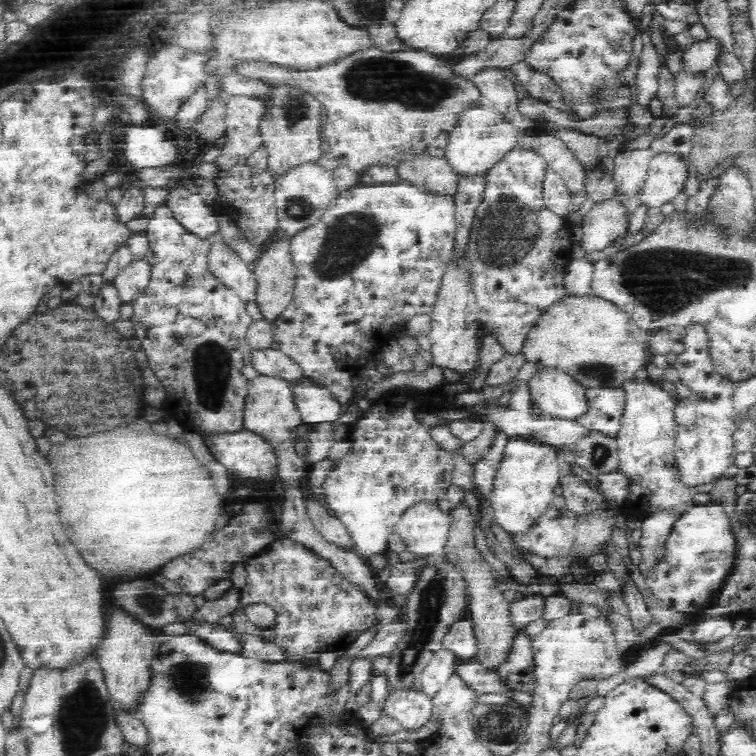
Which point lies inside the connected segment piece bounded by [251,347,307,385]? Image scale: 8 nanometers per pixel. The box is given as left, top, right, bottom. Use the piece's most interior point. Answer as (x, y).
(269, 361)

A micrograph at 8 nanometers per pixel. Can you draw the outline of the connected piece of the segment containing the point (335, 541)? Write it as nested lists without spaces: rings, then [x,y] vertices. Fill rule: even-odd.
[[[314,497],[306,502],[311,520],[328,543],[347,552],[357,552],[348,528],[340,520],[328,515],[328,510],[324,508],[320,498]]]

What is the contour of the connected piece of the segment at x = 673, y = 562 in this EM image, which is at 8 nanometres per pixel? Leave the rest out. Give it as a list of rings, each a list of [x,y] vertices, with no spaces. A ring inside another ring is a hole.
[[[708,503],[692,506],[676,519],[667,541],[667,554],[647,585],[663,606],[679,612],[700,613],[702,606],[719,591],[724,574],[734,566],[734,536],[731,518],[722,506]]]

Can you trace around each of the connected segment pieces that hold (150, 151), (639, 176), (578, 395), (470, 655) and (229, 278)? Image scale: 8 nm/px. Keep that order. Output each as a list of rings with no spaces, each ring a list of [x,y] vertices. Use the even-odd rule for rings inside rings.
[[[151,123],[124,127],[124,142],[117,146],[126,162],[136,170],[158,168],[175,164],[177,146],[161,129]]]
[[[624,148],[609,161],[610,172],[616,190],[628,196],[635,196],[644,184],[650,160],[655,154],[646,148]]]
[[[560,367],[536,368],[527,385],[532,402],[550,417],[574,420],[587,409],[586,387]]]
[[[466,616],[450,626],[443,638],[443,647],[451,649],[460,661],[475,660],[477,640],[470,618]]]
[[[214,242],[210,260],[212,273],[230,290],[233,290],[242,302],[255,302],[258,294],[258,277],[252,265],[245,263],[227,246]]]

